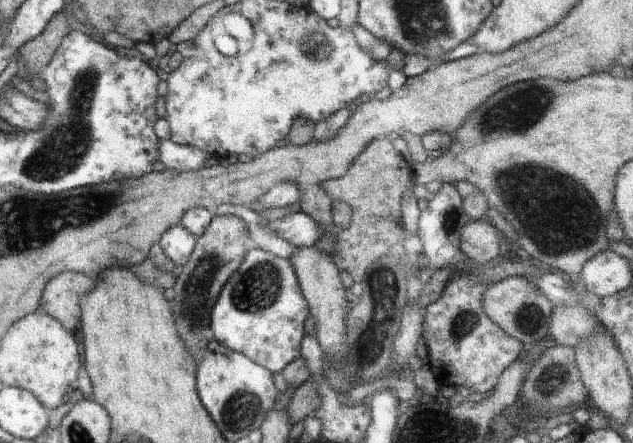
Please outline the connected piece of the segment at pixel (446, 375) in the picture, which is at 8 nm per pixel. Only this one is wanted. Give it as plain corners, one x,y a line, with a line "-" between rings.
465,266
460,276
448,282
441,296
425,307
423,338
427,353
424,357
438,383
466,386
473,392
488,392
496,386
504,370
516,358
521,358
526,345
508,336
486,316
482,296
488,284
480,282
476,278
478,274
479,270

